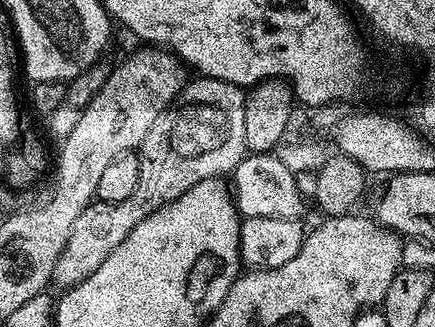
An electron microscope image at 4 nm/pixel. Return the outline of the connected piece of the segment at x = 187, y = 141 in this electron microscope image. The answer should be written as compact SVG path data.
M209 76L193 79L197 80L191 81L190 84L188 81L182 87L179 93L180 102L166 108L143 138L139 149L141 158L139 182L133 193L114 204L91 203L85 207L83 214L79 214L79 218L75 218L73 229L69 231L67 242L53 267L52 283L58 284L58 289L73 288L79 282L86 280L103 262L103 258L107 258L107 254L111 254L111 250L115 246L119 246L119 242L123 242L123 238L127 238L127 234L139 222L143 222L145 216L150 216L162 204L170 204L199 182L221 178L232 173L242 156L246 155L247 149L243 138L243 110L245 109L246 93L236 84L213 80Z

